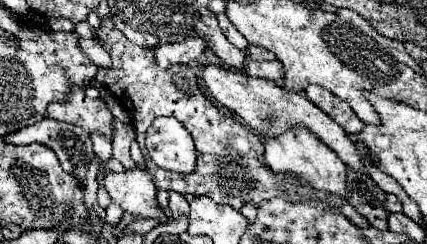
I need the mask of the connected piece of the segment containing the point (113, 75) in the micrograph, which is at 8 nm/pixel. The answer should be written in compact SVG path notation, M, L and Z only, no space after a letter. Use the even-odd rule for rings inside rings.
M107 16L103 18L101 28L97 30L97 40L111 56L111 68L99 68L95 80L107 86L129 110L133 124L137 128L137 142L141 146L141 152L145 156L145 164L155 180L157 190L175 190L181 194L195 194L195 196L209 196L213 202L229 204L235 210L241 210L243 202L255 202L269 200L273 196L283 196L285 200L301 200L307 196L321 198L329 206L343 212L349 220L353 220L359 228L371 228L369 220L359 214L347 200L337 198L335 194L325 194L321 190L313 190L311 186L303 186L297 182L287 182L279 174L273 174L263 158L263 142L253 130L237 122L235 118L221 116L221 112L209 102L203 92L197 86L197 78L193 70L185 64L161 68L157 66L153 58L151 48L141 48L125 38L123 32L115 30L113 20ZM159 116L173 116L177 118L187 132L195 138L197 148L197 168L183 176L183 174L169 174L169 172L155 172L155 164L151 164L151 158L147 158L145 150L145 132L151 126L151 122ZM299 186L299 188L295 188Z

